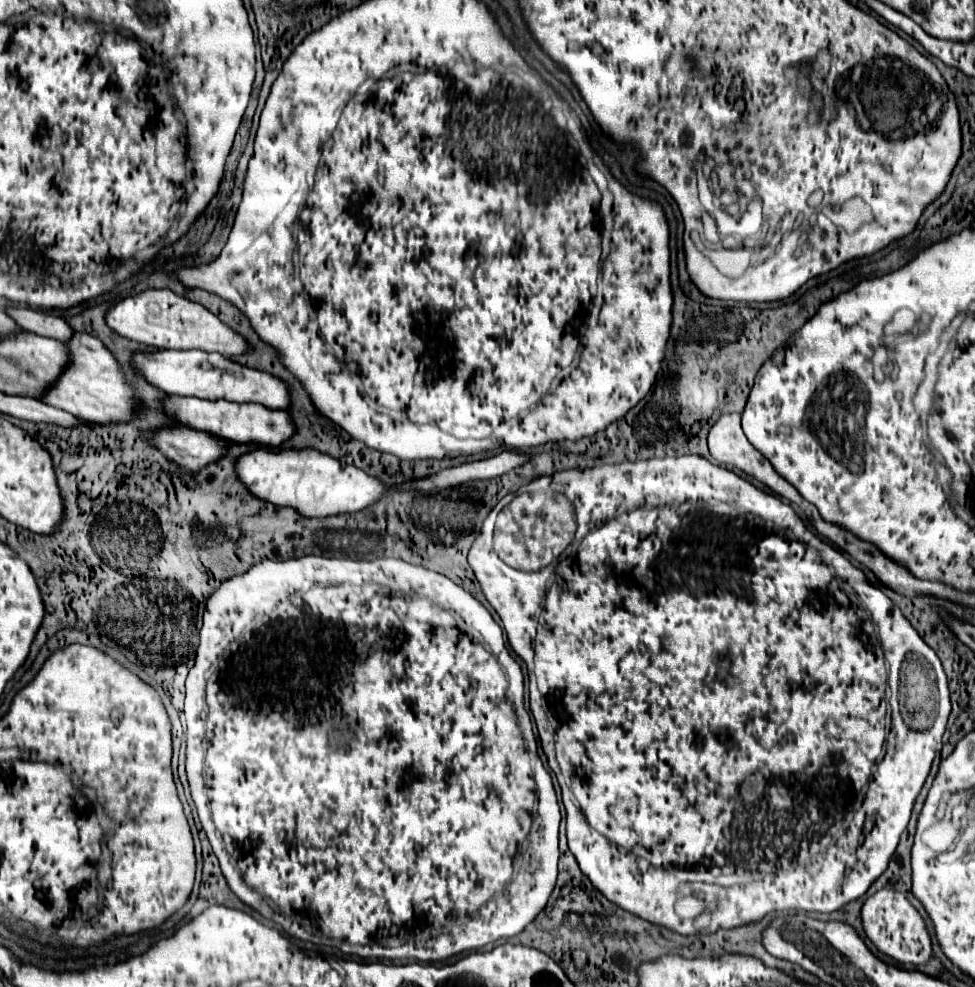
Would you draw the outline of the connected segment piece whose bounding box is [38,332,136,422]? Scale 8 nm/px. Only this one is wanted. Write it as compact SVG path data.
M74 332L72 338L64 342L64 346L68 352L68 364L62 368L60 378L38 400L88 422L132 418L136 406L134 392L126 386L120 366L116 364L114 356L104 348L104 344L86 332Z

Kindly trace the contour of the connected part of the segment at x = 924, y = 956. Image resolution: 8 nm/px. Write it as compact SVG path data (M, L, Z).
M878 890L864 902L862 908L862 922L866 934L872 938L876 948L902 964L920 966L930 960L932 956L932 942L930 932L922 914L912 906L912 902L898 890Z

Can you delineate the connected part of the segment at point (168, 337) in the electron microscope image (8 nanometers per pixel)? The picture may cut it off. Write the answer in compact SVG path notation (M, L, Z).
M148 288L140 294L122 298L116 306L106 312L106 324L110 330L118 332L120 336L154 346L158 350L204 350L204 352L218 352L224 356L242 356L250 352L250 346L242 334L220 322L210 310L202 304L196 304L188 298L174 294L168 288Z

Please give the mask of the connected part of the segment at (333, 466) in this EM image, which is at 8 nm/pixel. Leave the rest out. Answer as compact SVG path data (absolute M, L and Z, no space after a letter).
M308 448L280 452L256 450L252 454L242 456L236 464L236 470L244 486L254 496L278 506L296 508L300 514L308 518L324 518L332 514L364 510L366 506L374 504L384 492L380 480L368 476L366 472L354 466L340 464L340 460L328 454Z

